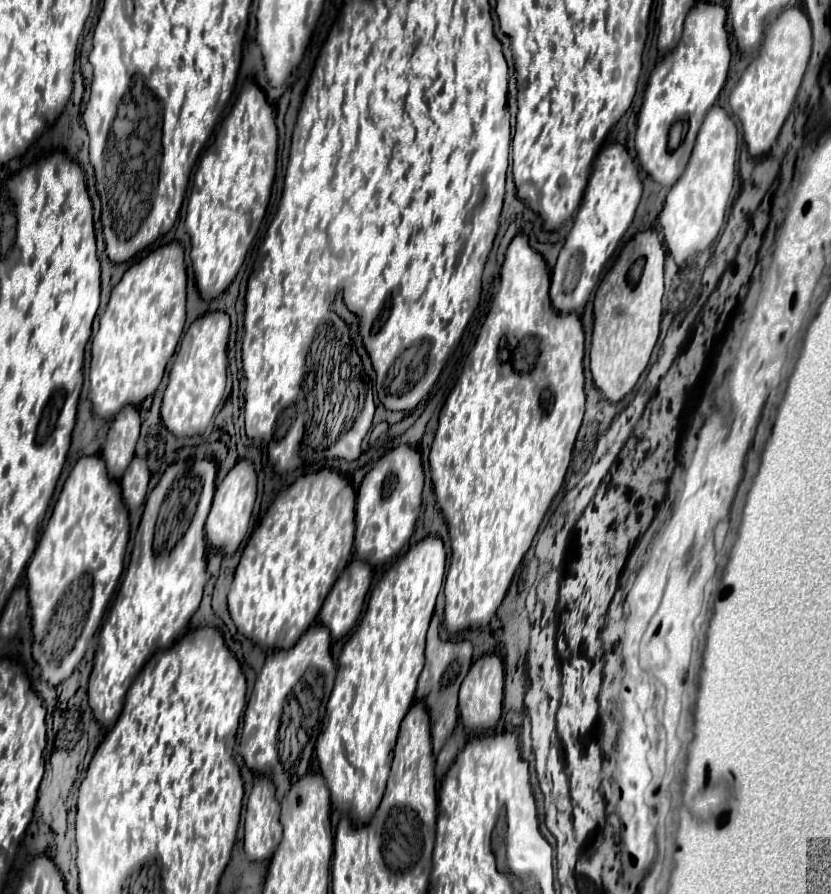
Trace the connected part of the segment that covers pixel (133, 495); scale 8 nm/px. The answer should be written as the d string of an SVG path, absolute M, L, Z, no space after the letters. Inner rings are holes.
M134 457L120 483L122 499L128 507L128 511L136 511L144 503L146 491L148 491L148 481L150 481L150 471L146 467L146 461L140 457Z

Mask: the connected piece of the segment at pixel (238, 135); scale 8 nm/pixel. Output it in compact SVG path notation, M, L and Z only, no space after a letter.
M246 83L218 135L198 164L188 199L186 231L192 239L192 267L202 299L220 297L238 275L264 219L276 173L278 131L274 109L254 83Z

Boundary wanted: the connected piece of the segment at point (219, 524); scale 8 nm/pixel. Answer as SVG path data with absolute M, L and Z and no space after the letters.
M238 461L226 479L218 485L212 503L212 511L206 521L206 541L214 549L222 549L226 555L234 555L246 537L250 515L256 501L256 471L252 463Z

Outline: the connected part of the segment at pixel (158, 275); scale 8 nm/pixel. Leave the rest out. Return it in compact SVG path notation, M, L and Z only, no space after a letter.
M174 241L132 265L112 289L110 303L92 339L90 401L102 419L114 419L124 405L140 405L152 395L176 351L186 321L184 247Z

